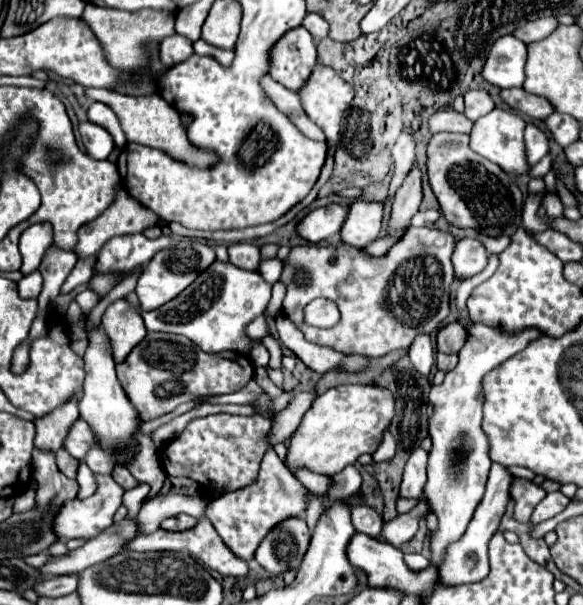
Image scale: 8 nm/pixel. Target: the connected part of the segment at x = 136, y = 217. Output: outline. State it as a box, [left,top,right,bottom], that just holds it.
[75,185,157,257]

